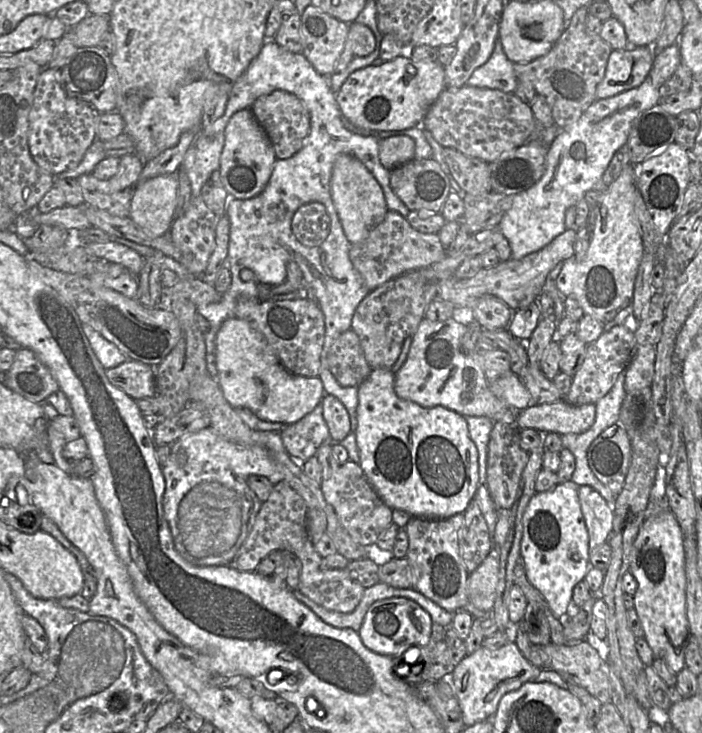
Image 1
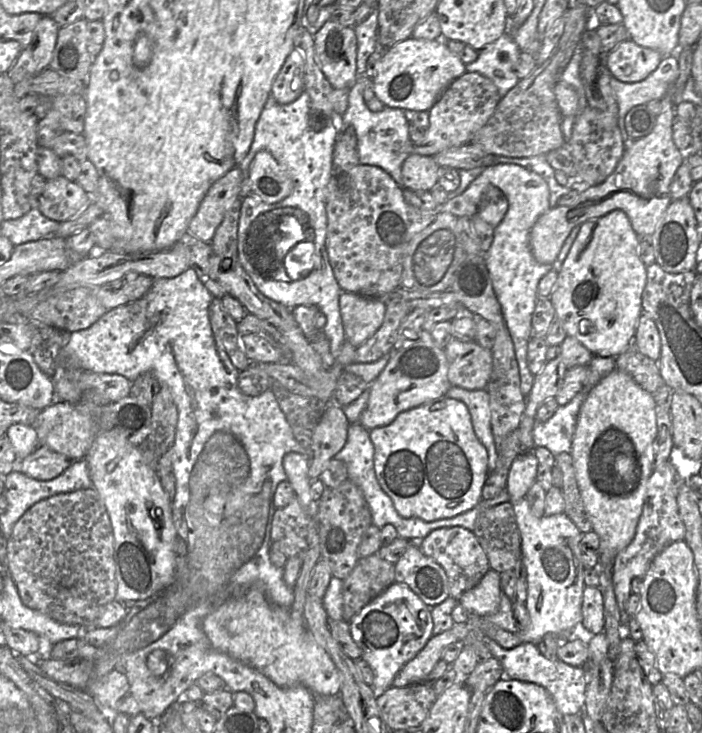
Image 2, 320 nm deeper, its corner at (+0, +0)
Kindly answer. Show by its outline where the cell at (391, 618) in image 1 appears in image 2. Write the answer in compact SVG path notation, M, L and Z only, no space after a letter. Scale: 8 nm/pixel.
M394 582L350 621L351 635L362 651L362 659L373 670L376 696L393 686L401 668L413 659L433 636L431 608L406 584Z

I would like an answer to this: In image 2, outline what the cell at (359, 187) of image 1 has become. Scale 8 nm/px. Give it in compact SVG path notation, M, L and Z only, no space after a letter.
M409 37L384 51L373 78L375 96L385 105L400 109L429 111L456 78L466 72L466 64L443 40Z

